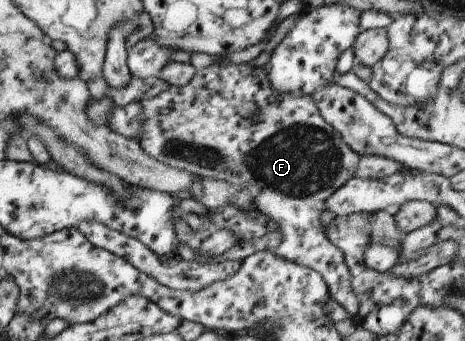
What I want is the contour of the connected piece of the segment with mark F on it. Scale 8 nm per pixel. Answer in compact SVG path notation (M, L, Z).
M251 62L195 69L186 85L169 86L158 95L138 102L141 128L136 140L147 155L168 167L187 171L196 179L222 179L244 191L251 197L251 203L273 221L274 229L280 229L282 237L272 253L318 272L327 285L328 299L354 317L359 301L349 284L351 275L344 265L342 252L326 239L324 229L319 228L318 215L324 211L332 192L354 177L353 171L360 156L322 119L309 95L282 94L276 97L266 84L266 73L262 66L254 67Z

